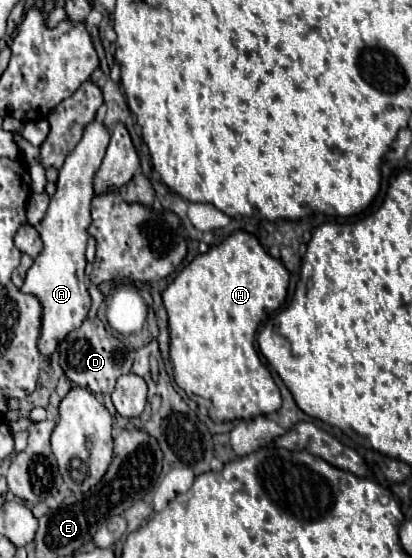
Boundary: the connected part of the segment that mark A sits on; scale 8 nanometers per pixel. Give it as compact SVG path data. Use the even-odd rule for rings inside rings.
M93 120L75 150L67 156L63 168L59 170L57 190L49 202L45 218L39 224L39 234L43 240L43 252L35 258L33 266L25 276L25 284L21 290L25 294L33 294L39 298L43 306L41 318L41 336L37 340L41 356L49 362L57 346L67 338L67 334L87 318L91 296L87 292L85 280L85 246L89 240L91 226L91 200L93 200L93 174L103 162L105 150L109 144L109 132L103 124Z

